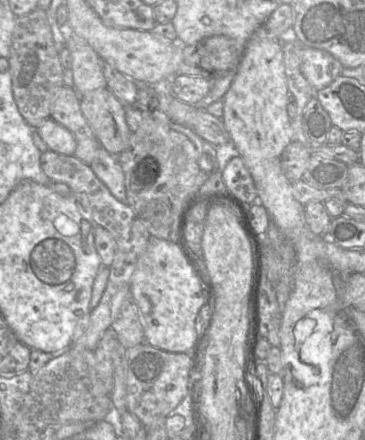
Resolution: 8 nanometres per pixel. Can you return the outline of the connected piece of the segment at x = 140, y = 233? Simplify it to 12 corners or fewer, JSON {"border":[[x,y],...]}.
{"border":[[42,152],[83,217],[116,242],[107,286],[71,347],[94,351],[117,319],[151,234],[90,166]]}

